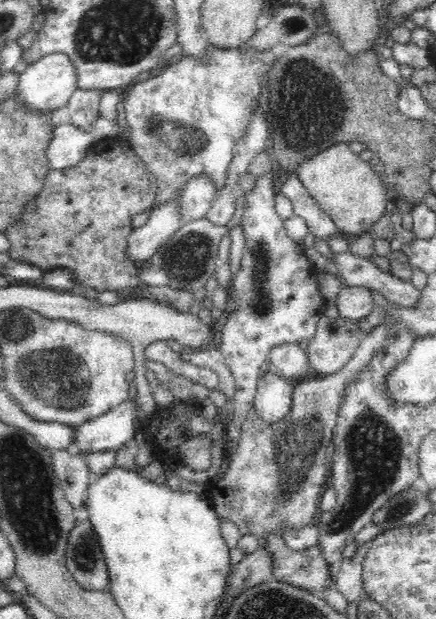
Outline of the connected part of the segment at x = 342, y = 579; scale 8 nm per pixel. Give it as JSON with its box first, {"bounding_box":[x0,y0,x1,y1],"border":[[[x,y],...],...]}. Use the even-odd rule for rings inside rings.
{"bounding_box":[332,543,370,601],"border":[[[370,543],[358,546],[358,552],[353,557],[343,559],[339,571],[332,577],[332,582],[337,585],[347,601],[352,601],[363,592],[363,562]]]}

